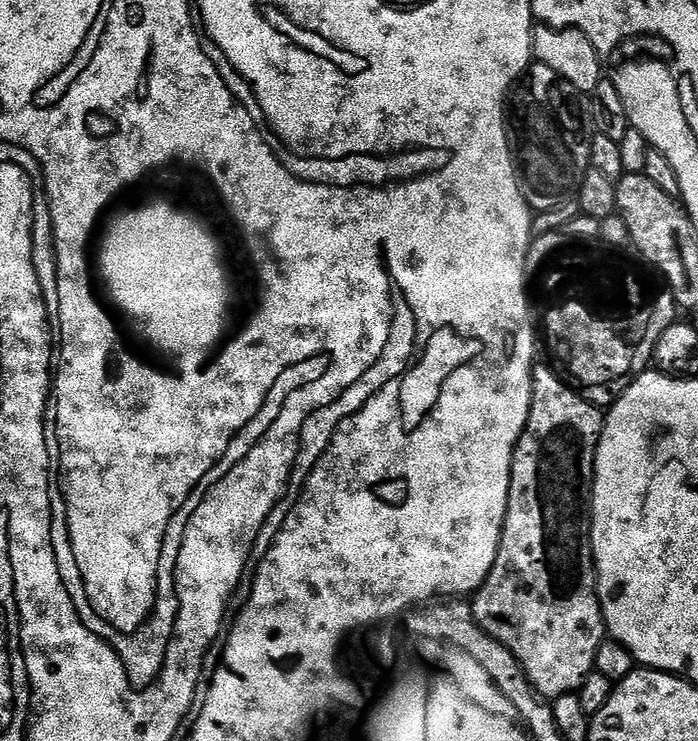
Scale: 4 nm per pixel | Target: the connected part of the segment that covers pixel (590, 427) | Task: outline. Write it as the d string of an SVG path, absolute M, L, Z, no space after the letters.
M536 366L532 369L530 414L512 455L508 509L502 526L498 554L494 558L494 566L490 570L486 582L471 597L470 603L476 625L490 638L494 638L498 643L512 651L512 657L520 663L520 669L524 672L529 684L532 685L532 691L545 701L551 702L560 696L565 696L568 692L576 692L582 686L582 682L595 669L594 654L600 643L606 638L604 615L600 609L600 597L596 595L596 564L592 560L592 541L590 539L590 501L594 479L594 457L596 447L600 445L605 413L595 404L586 402L583 395L575 387L569 386L551 367L548 368Z

